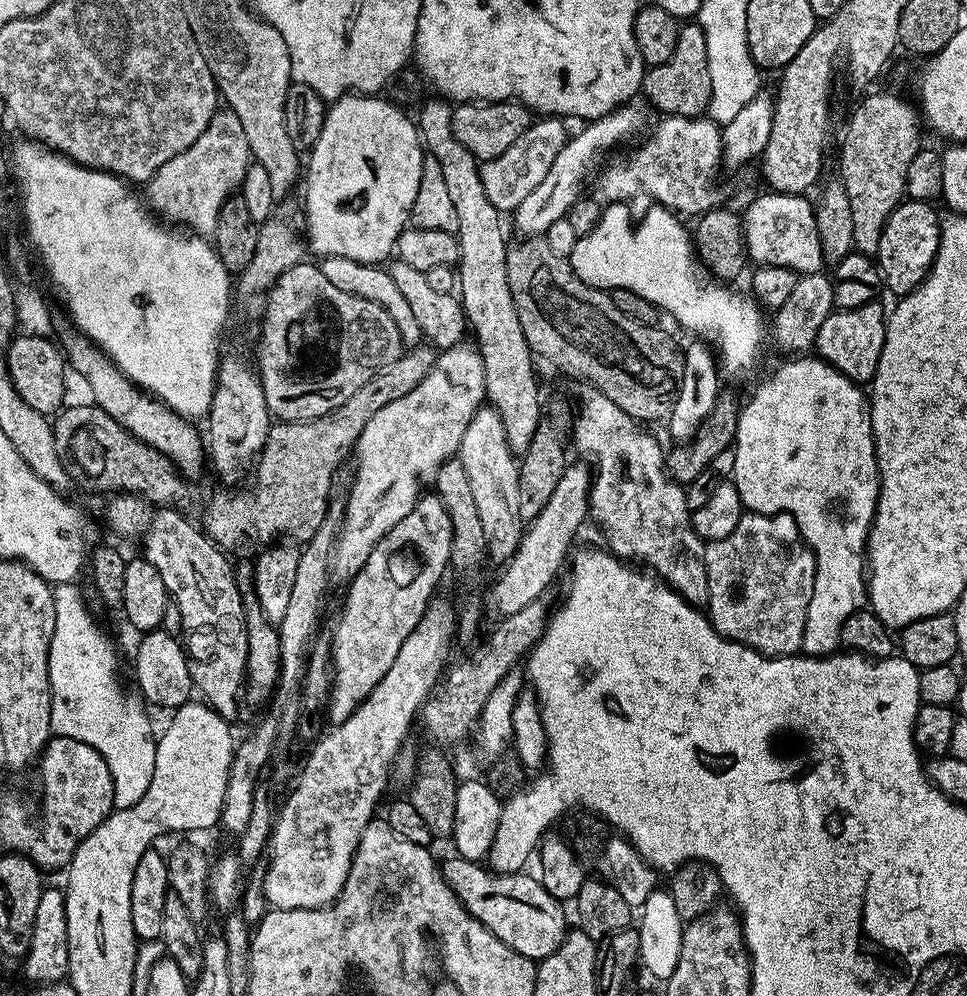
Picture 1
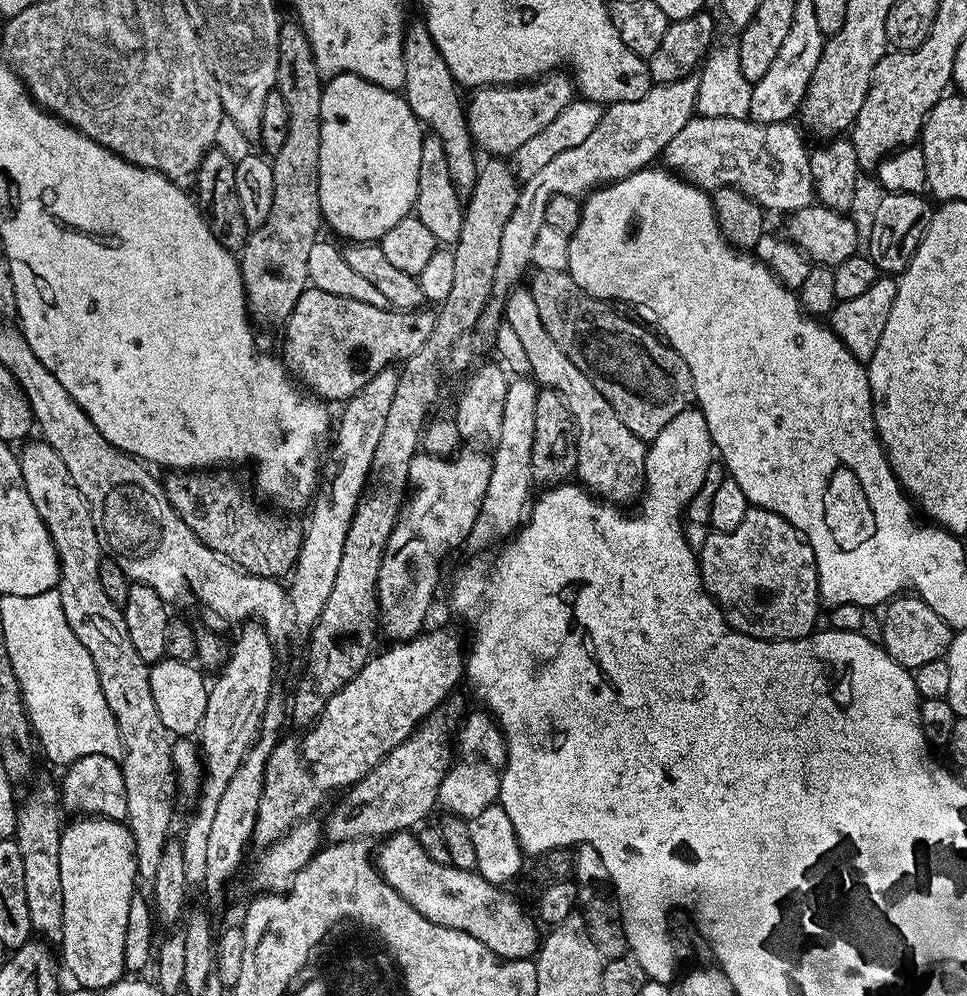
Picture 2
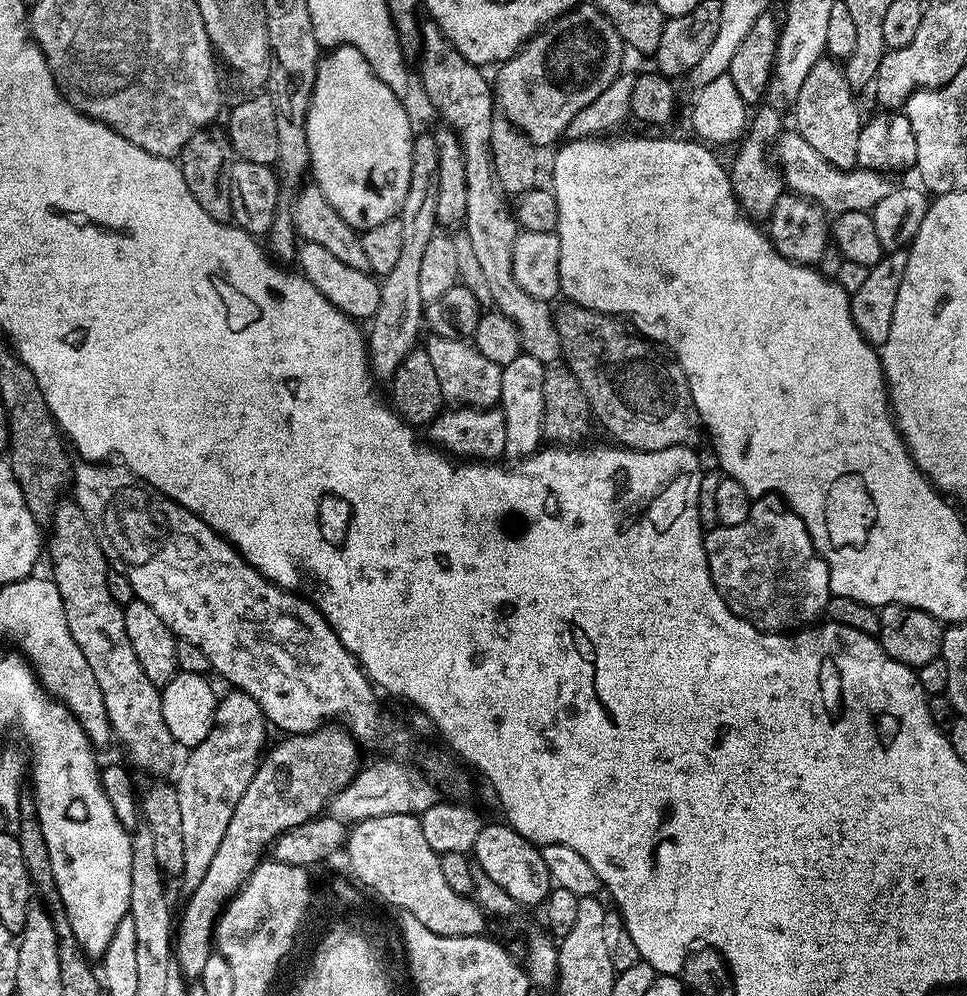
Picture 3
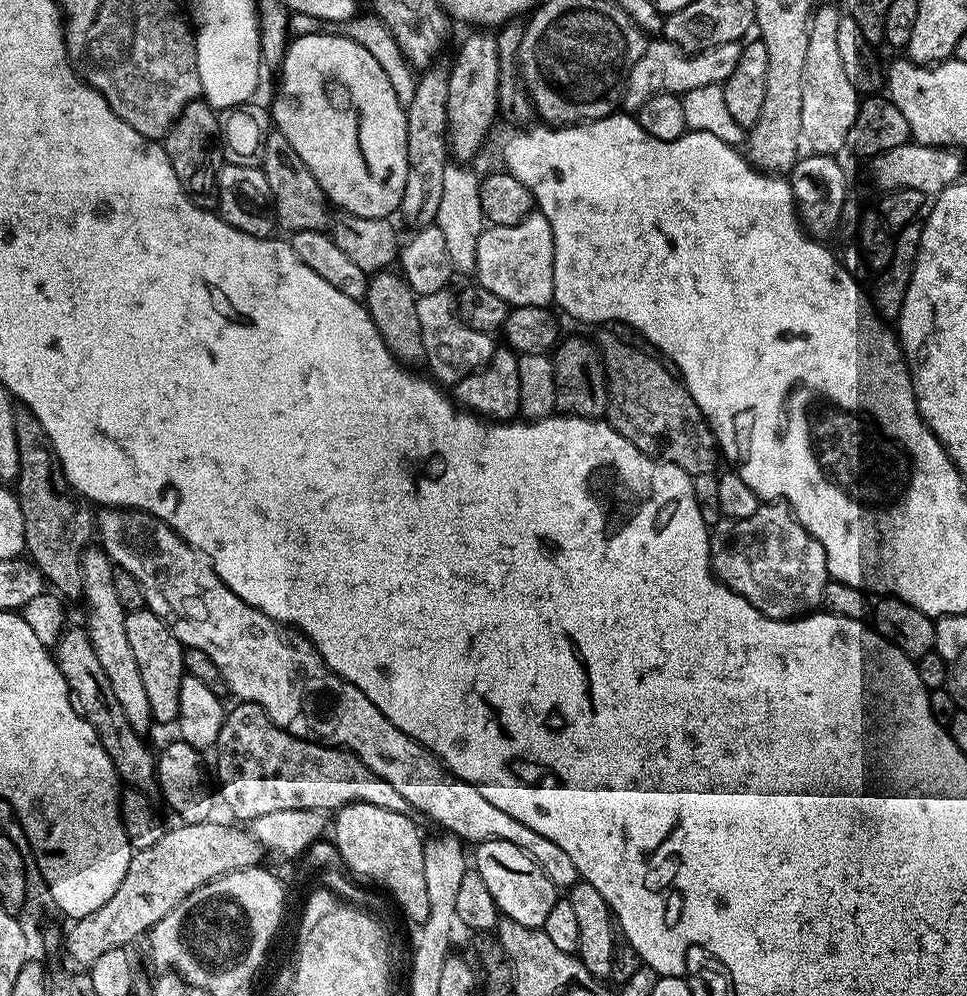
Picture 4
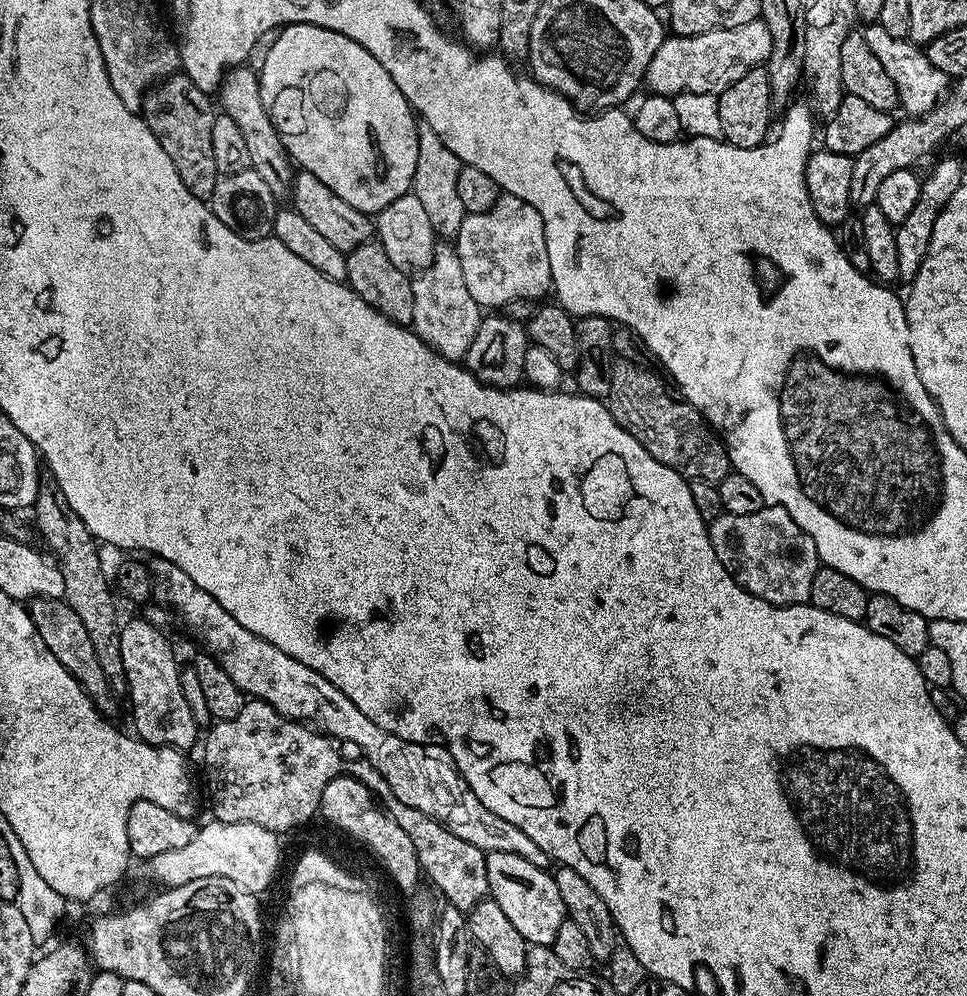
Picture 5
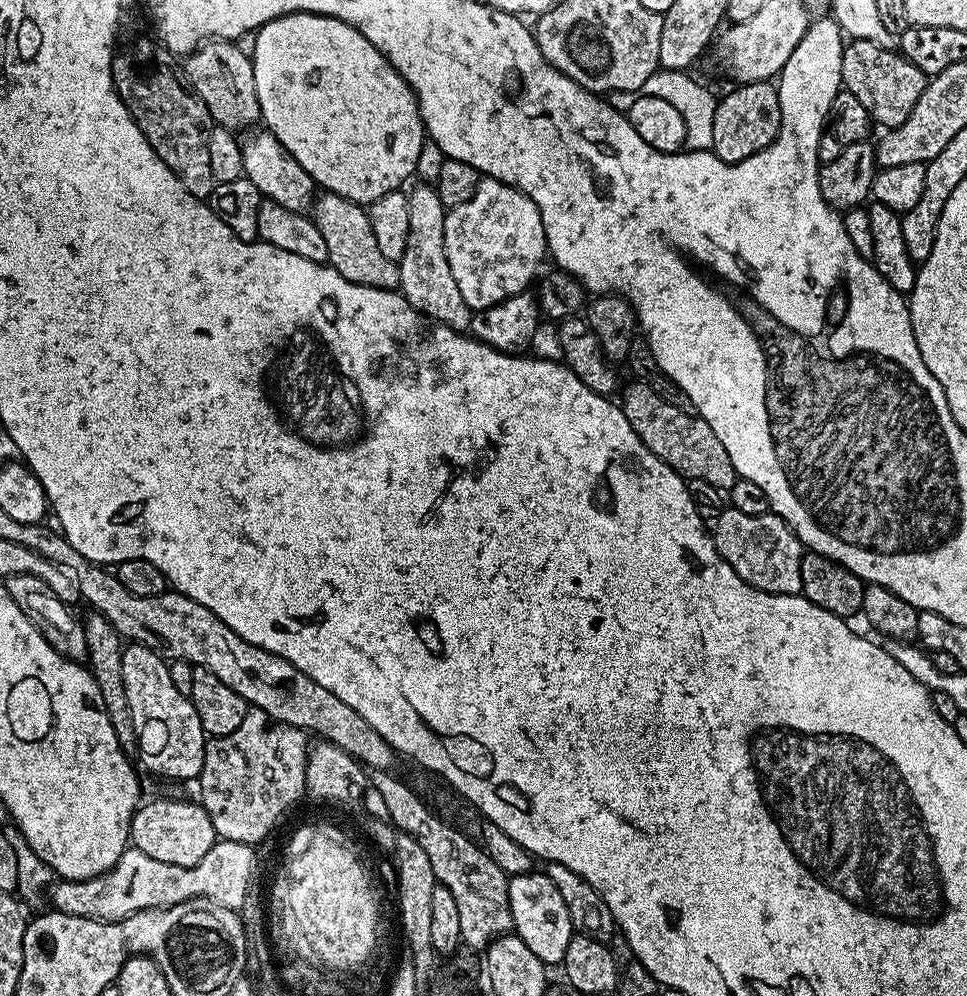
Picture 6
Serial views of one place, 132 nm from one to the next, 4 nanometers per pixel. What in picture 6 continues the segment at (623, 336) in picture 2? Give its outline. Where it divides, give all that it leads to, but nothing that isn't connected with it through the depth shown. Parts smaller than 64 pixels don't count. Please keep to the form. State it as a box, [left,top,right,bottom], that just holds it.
[622,382,738,490]

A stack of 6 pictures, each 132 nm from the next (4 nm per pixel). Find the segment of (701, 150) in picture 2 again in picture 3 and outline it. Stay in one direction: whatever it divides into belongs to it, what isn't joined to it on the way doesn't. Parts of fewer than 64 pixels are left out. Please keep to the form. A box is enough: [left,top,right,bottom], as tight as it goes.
[774,130,894,214]

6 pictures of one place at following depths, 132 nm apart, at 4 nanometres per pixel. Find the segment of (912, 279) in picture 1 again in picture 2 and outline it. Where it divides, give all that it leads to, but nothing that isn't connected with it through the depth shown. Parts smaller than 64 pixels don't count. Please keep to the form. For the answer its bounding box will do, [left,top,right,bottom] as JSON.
[866,192,934,274]

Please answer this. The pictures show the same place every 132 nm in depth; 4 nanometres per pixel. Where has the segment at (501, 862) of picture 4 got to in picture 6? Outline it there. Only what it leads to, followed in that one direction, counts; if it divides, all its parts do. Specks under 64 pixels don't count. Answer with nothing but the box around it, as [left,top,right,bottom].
[508,870,574,966]

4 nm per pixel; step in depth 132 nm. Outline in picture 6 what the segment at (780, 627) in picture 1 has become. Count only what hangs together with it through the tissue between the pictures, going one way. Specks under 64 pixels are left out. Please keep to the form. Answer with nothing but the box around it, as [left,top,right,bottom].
[711,506,806,596]

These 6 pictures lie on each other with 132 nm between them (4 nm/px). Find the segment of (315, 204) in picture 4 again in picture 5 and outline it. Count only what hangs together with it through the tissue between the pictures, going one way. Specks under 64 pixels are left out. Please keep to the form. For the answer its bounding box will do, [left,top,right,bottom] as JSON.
[218,66,294,198]

